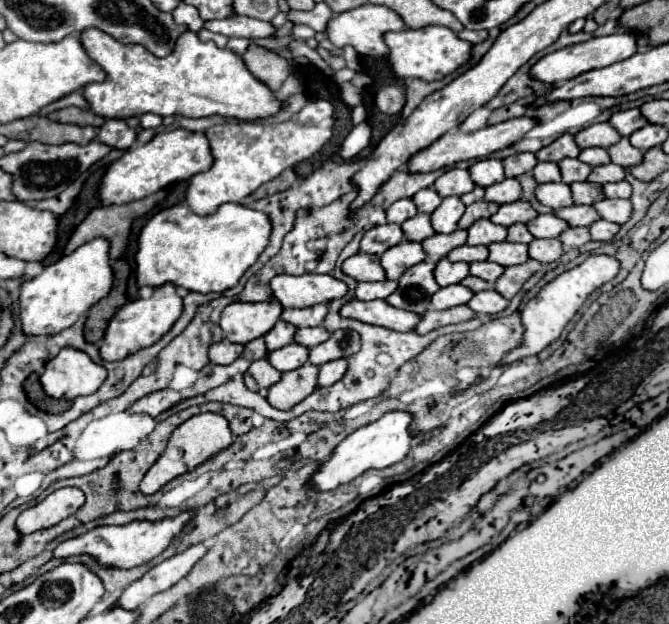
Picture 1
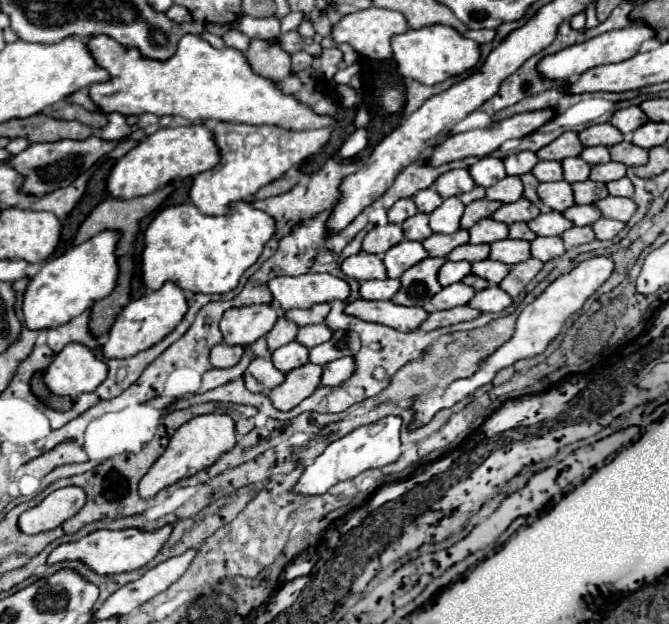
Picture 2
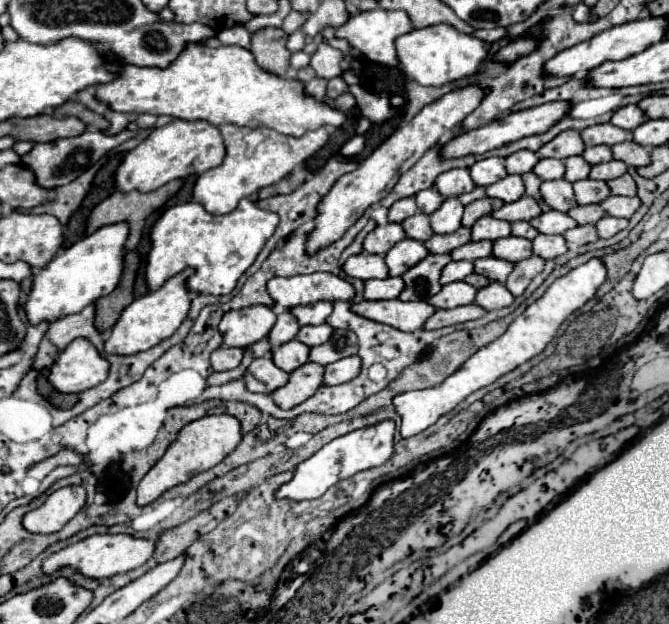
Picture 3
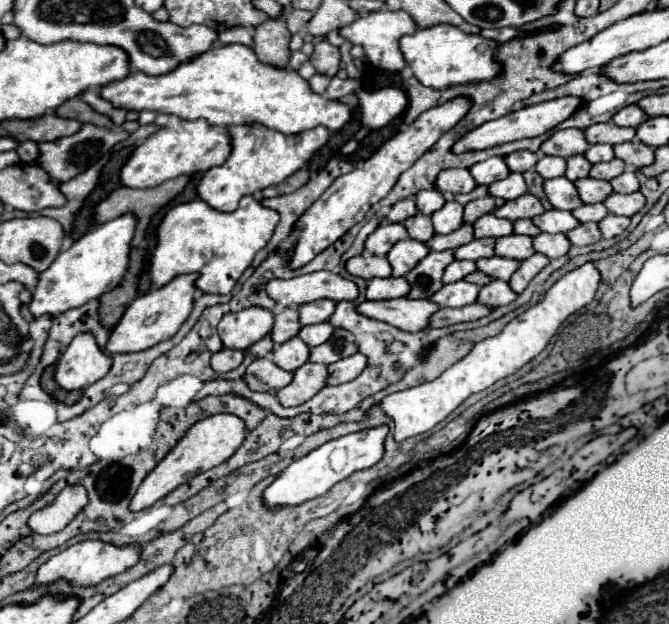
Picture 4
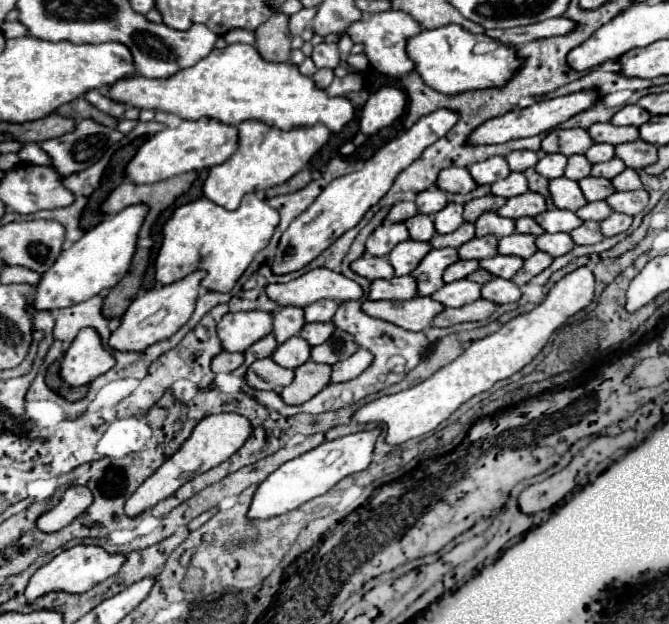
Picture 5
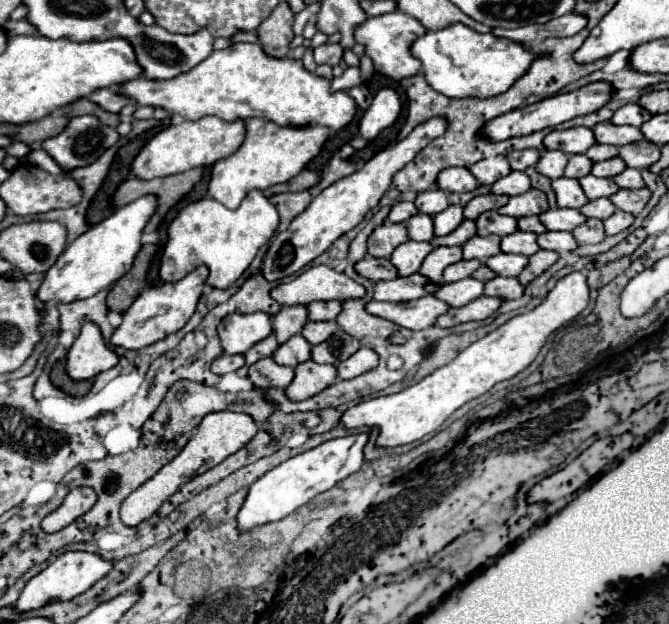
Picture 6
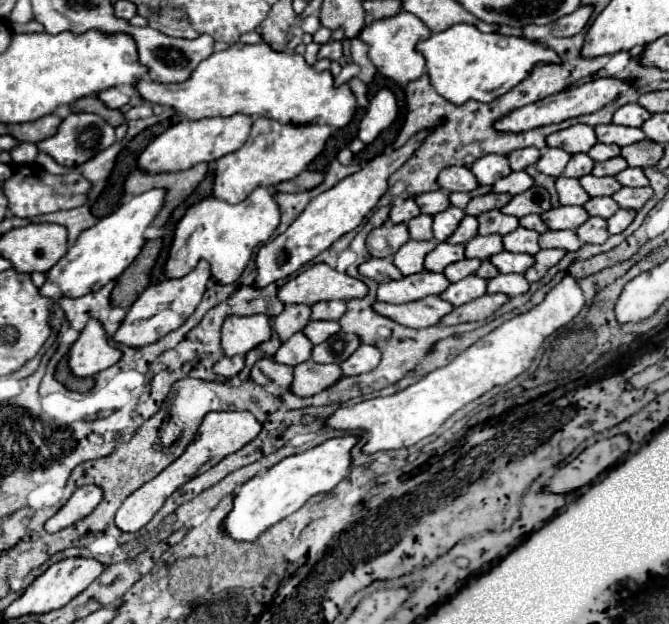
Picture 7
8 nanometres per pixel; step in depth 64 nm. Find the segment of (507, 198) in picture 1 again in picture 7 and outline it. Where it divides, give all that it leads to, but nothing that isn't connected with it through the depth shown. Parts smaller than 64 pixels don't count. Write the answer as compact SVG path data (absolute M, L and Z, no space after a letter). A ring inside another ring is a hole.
M522 170L522 172L510 172L506 178L500 178L500 180L496 182L496 188L494 188L494 190L496 190L496 194L506 192L506 194L516 196L516 194L526 192L532 184L534 184L532 176L528 176L528 174Z

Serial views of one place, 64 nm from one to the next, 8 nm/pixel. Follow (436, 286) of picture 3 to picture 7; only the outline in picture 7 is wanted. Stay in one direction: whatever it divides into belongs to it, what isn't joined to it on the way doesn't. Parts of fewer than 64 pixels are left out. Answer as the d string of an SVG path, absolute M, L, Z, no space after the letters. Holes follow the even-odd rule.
M440 242L424 260L424 270L428 272L442 272L448 264L464 260L464 246L462 244L448 244Z

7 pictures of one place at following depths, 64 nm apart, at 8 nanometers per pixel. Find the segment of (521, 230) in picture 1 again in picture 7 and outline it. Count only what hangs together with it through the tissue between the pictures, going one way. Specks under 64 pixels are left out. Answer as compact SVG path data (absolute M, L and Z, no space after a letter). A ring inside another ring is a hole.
M528 214L524 218L520 218L520 226L522 228L528 228L528 230L536 230L536 232L546 232L548 226L542 222L542 218L538 214Z

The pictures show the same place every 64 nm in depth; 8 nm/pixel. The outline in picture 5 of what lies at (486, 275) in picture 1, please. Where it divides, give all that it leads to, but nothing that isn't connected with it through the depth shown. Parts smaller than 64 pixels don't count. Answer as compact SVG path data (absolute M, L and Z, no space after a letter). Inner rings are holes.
M494 256L494 258L486 258L486 260L480 260L480 268L490 272L492 276L500 276L500 278L506 278L510 280L520 268L522 268L524 260L518 258L518 256Z

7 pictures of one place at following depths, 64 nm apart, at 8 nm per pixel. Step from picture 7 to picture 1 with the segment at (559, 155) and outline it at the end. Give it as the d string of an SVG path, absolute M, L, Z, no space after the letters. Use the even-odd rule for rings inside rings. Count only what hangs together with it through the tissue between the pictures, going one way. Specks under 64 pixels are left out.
M538 162L536 168L532 170L534 178L538 184L546 184L546 182L560 182L560 168L554 162Z

